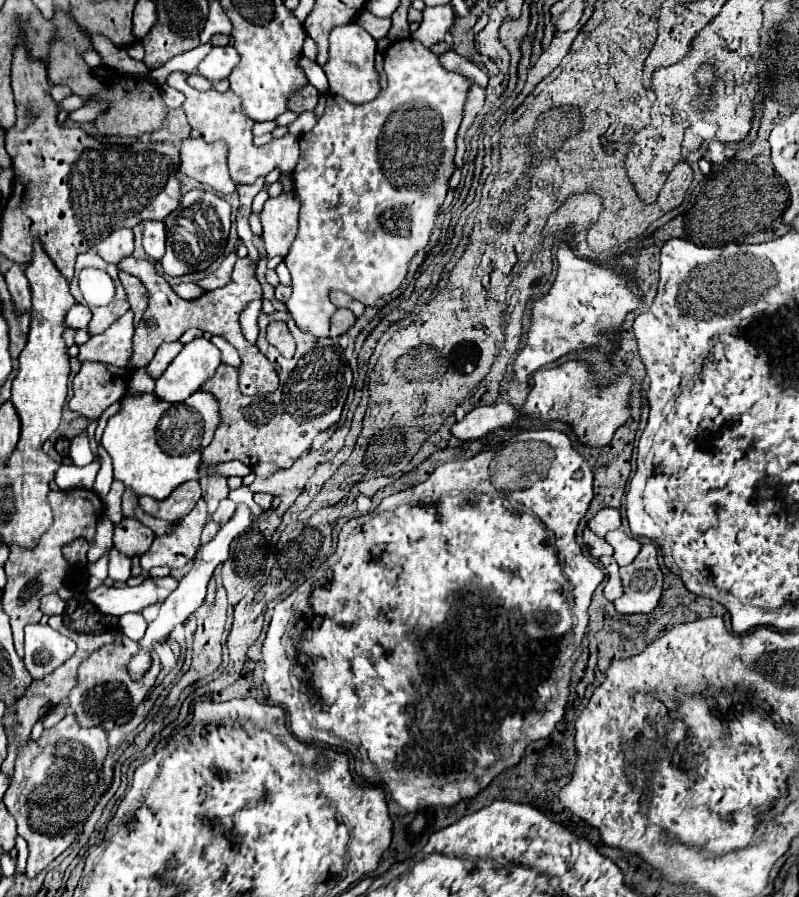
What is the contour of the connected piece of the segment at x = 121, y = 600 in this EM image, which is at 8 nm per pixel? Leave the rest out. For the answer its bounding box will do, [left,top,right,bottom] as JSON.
[88,579,160,617]

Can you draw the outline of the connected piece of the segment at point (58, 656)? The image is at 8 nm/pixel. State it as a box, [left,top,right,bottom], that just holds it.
[24,625,76,679]

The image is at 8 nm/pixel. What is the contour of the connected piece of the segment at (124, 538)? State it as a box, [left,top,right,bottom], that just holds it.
[114,519,154,557]

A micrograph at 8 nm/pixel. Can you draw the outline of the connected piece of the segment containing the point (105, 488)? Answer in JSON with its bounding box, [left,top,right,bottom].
[93,445,114,498]

